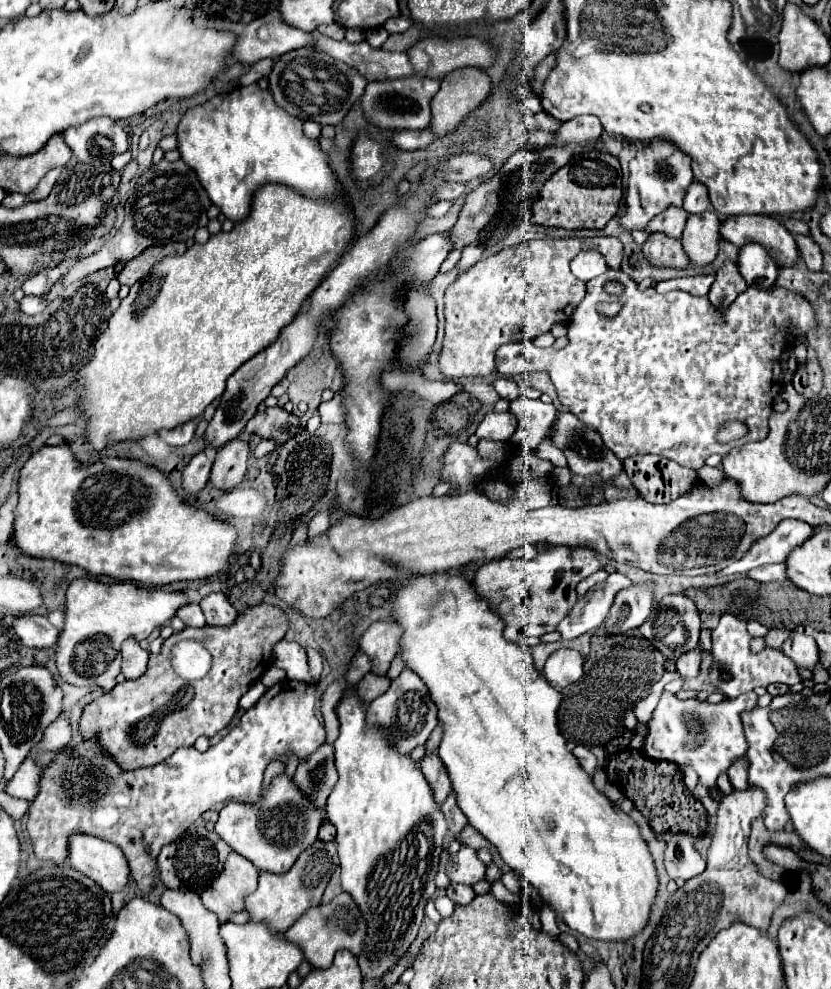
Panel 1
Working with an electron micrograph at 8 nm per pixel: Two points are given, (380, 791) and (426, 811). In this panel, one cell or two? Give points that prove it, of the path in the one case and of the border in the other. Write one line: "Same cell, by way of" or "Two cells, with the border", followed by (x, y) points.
Same cell, by way of (403, 800)

